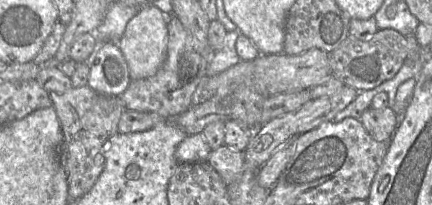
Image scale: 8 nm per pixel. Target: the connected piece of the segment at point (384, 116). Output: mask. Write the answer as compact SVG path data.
M388 106L381 109L367 108L360 117L367 133L378 142L391 141L398 120L395 112Z

